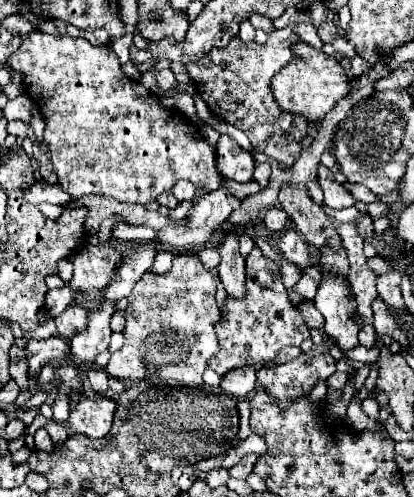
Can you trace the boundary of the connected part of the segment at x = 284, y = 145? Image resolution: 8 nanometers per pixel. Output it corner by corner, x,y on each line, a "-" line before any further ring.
294,25
276,29
264,45
258,45
256,41
244,43
242,39
232,39
226,47
213,48
196,63
185,66
198,95
206,101
214,117
244,131
258,153
286,165
296,163
302,151
300,141
308,135
308,121
304,121
300,115
284,113
284,109
272,101
270,91
272,77
294,57
292,43
298,41
298,35
292,29

